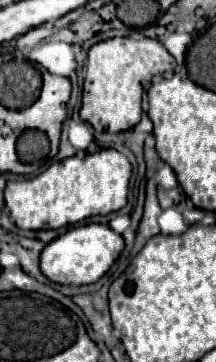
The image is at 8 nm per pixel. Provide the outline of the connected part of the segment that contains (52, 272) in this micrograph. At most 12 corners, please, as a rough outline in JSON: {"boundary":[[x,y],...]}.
{"boundary":[[103,224],[77,226],[41,252],[41,272],[93,284],[123,250]]}

